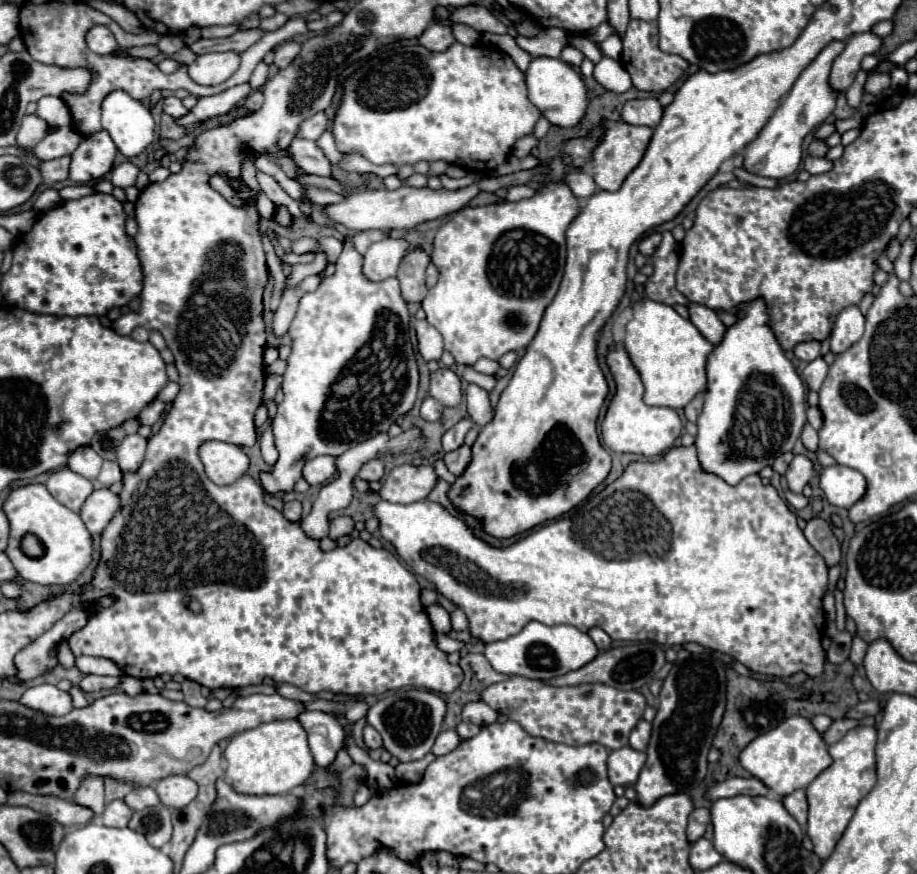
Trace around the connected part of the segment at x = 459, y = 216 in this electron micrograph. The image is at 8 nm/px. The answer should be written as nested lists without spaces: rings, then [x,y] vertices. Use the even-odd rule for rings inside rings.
[[[546,182],[548,186],[538,190],[538,194],[534,198],[528,198],[528,200],[520,200],[520,202],[502,202],[502,204],[488,204],[488,206],[476,206],[476,208],[462,208],[458,210],[456,214],[450,216],[450,220],[436,232],[436,238],[434,238],[434,250],[432,250],[432,264],[438,268],[438,282],[434,288],[428,290],[424,302],[422,302],[422,308],[426,312],[426,320],[436,326],[436,330],[440,330],[442,338],[444,338],[444,350],[448,350],[458,364],[464,364],[464,366],[472,366],[478,358],[492,358],[492,360],[498,360],[500,356],[504,356],[506,352],[510,350],[520,350],[520,348],[526,348],[538,326],[540,326],[540,320],[542,320],[542,314],[546,310],[546,306],[552,302],[552,298],[556,296],[558,292],[558,286],[560,286],[560,280],[562,280],[562,272],[564,272],[564,262],[566,262],[566,238],[564,238],[564,232],[568,230],[570,222],[576,218],[578,210],[576,210],[576,196],[570,192],[570,188],[562,182],[554,184],[554,182]]]

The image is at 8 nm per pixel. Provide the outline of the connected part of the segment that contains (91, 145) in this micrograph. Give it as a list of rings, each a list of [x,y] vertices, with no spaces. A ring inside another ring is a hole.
[[[106,130],[82,136],[80,146],[72,152],[70,180],[86,184],[90,180],[104,178],[112,170],[116,152],[116,144]]]

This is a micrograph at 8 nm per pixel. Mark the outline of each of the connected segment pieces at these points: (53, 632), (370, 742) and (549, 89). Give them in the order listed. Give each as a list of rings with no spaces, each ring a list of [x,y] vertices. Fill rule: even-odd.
[[[76,606],[72,612],[68,612],[60,622],[56,622],[44,636],[40,636],[36,642],[26,646],[18,656],[16,656],[16,668],[18,668],[18,678],[24,682],[44,674],[46,668],[56,666],[56,648],[58,644],[70,636],[74,630],[82,628],[86,624],[88,614]]]
[[[372,726],[364,728],[364,744],[368,748],[380,748],[382,746],[382,738],[380,738],[380,734]]]
[[[534,58],[526,70],[526,86],[528,86],[528,98],[534,106],[538,106],[538,110],[542,112],[542,116],[554,124],[554,126],[562,126],[562,128],[572,128],[578,126],[580,120],[584,118],[586,110],[588,110],[588,90],[586,84],[580,76],[580,72],[576,72],[572,66],[568,66],[564,60],[558,58]]]

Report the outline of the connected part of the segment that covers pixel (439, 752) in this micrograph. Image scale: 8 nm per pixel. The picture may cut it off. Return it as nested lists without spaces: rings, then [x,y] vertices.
[[[446,730],[446,732],[442,732],[442,734],[436,738],[432,752],[434,752],[436,756],[444,756],[444,754],[452,752],[452,750],[460,744],[460,740],[462,740],[462,738],[456,734],[456,730]]]

